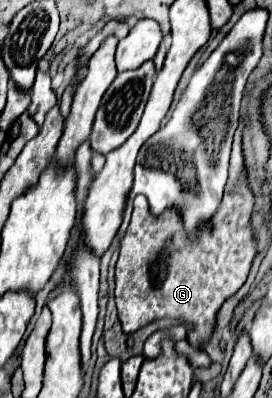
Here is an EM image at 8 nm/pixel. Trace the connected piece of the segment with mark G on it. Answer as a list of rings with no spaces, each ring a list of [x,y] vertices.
[[[243,124],[233,140],[229,180],[221,208],[217,210],[217,216],[213,216],[209,232],[197,240],[199,244],[185,244],[181,224],[177,224],[177,212],[165,212],[163,218],[153,220],[145,196],[136,196],[131,224],[121,240],[121,254],[115,266],[115,302],[119,320],[127,334],[151,324],[153,320],[173,318],[187,324],[187,342],[197,350],[205,350],[205,344],[211,340],[217,326],[219,308],[243,286],[255,256],[255,244],[249,224],[253,194],[247,188],[243,168],[241,130]]]

